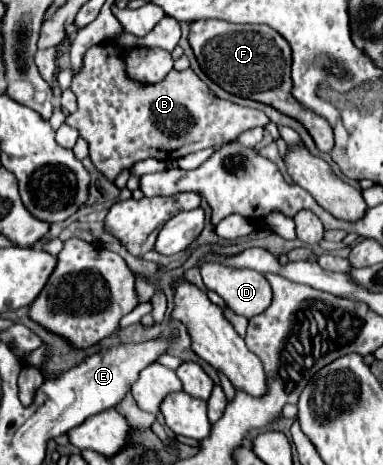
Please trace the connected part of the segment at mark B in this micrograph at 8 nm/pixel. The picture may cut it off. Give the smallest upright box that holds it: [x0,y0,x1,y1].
[64,44,268,182]

